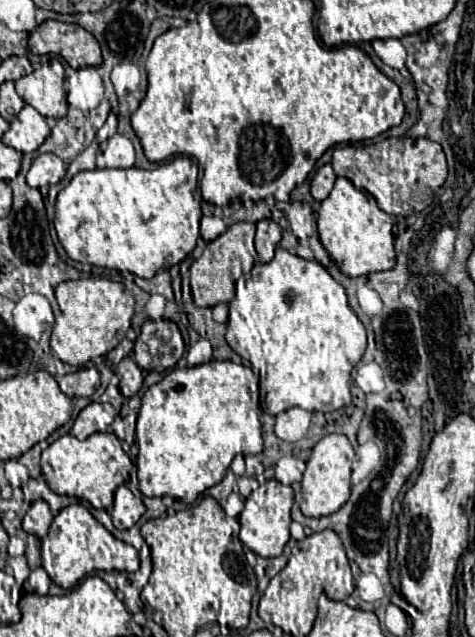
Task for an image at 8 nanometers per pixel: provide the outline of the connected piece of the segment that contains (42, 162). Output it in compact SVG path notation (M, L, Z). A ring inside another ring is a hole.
M38 154L26 174L26 182L30 187L37 188L45 197L50 184L58 184L66 174L64 162L54 154Z

